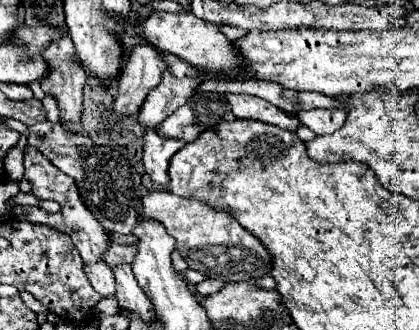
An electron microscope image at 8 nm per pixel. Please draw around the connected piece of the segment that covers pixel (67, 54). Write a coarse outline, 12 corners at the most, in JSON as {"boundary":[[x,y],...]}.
{"boundary":[[69,34],[49,46],[51,72],[41,80],[59,116],[77,124],[87,74]]}

